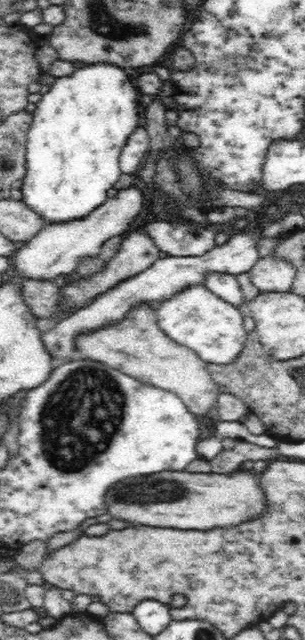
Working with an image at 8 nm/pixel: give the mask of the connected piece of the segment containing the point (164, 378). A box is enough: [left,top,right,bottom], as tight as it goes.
[75,303,218,414]

